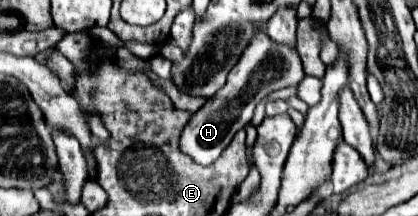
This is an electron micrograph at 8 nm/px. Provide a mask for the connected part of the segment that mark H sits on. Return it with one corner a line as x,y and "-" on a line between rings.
254,29
254,37
240,55
234,69
230,71
226,87
222,87
218,95
210,97
208,103
202,109
198,109
184,127
180,135
180,149
200,165
214,163
214,159
218,159
224,147
228,147
234,133
252,119
252,111
262,97
276,89
300,85
302,79
304,71
298,51
290,45
274,43
264,29

